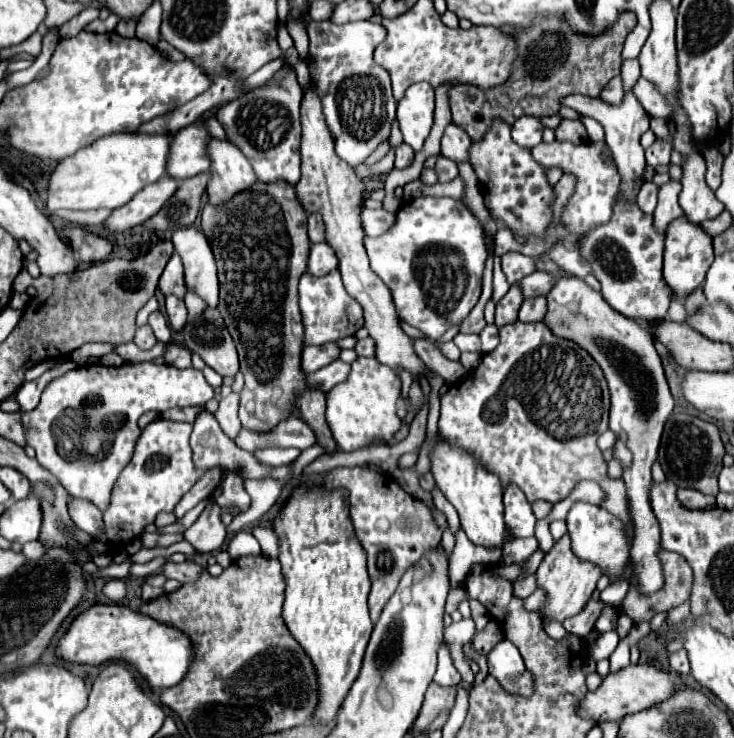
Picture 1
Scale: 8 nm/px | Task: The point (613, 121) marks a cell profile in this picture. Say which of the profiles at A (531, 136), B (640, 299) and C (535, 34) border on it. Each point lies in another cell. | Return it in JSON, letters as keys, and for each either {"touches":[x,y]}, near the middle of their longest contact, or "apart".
{"A":"apart","B":{"touches":[626,200]},"C":{"touches":[576,93]}}

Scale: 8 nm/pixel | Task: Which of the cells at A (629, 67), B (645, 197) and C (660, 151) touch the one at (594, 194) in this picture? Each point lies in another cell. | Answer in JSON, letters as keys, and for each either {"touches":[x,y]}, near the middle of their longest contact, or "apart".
{"A":"apart","B":"apart","C":"apart"}

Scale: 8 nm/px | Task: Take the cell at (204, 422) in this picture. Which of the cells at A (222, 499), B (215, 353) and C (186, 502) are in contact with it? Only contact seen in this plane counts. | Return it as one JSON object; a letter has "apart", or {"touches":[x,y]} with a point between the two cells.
{"A":{"touches":[236,472]},"B":"apart","C":{"touches":[218,466]}}

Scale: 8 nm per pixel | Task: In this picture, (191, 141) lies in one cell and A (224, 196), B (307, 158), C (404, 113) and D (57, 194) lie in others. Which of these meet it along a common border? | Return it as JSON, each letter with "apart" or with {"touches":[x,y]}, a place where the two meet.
{"A":{"touches":[208,154]},"B":"apart","C":"apart","D":{"touches":[168,154]}}

